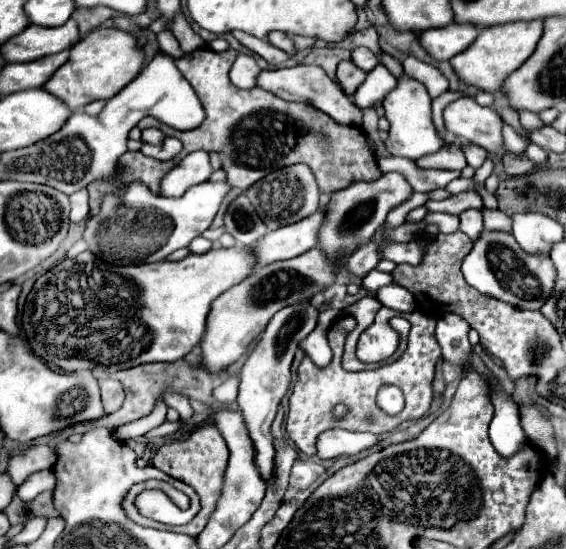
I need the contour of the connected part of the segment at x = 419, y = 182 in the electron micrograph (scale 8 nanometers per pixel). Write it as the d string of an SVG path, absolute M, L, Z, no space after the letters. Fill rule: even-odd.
M404 157L382 159L382 169L384 171L398 171L398 173L402 173L406 177L406 181L410 183L410 187L414 191L422 191L422 193L428 193L428 191L434 191L434 189L442 189L452 179L460 177L460 173L454 173L454 171L422 169L414 161L404 159Z

